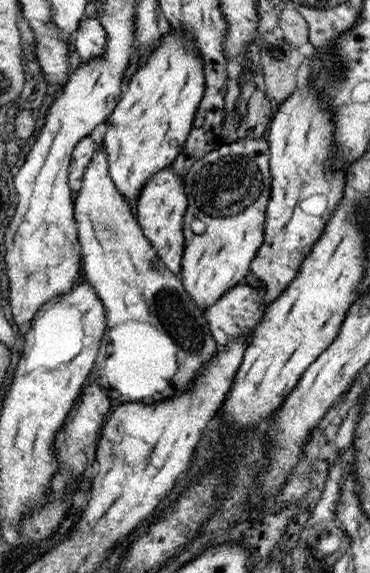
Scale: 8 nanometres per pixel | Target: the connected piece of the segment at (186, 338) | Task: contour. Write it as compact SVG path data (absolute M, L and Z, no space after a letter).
M96 142L97 150L84 173L75 203L83 271L104 303L108 318L108 329L100 343L99 357L92 377L104 388L111 400L116 400L116 404L155 404L184 391L191 384L193 375L200 375L199 370L203 370L203 365L217 354L219 346L209 331L204 311L196 306L192 296L185 291L183 279L160 261L156 248L144 234L135 213L131 212L130 204L120 194L112 179L104 143Z

